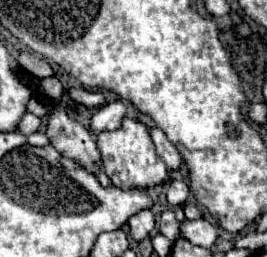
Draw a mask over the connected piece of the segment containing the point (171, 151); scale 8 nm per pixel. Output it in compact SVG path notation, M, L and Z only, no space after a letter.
M152 128L150 134L152 134L152 140L154 140L154 144L156 144L156 152L158 152L158 156L166 162L166 166L168 166L170 170L178 172L178 170L182 168L182 162L184 162L182 156L180 156L180 152L178 152L178 148L166 138L166 134L164 134L162 130Z

